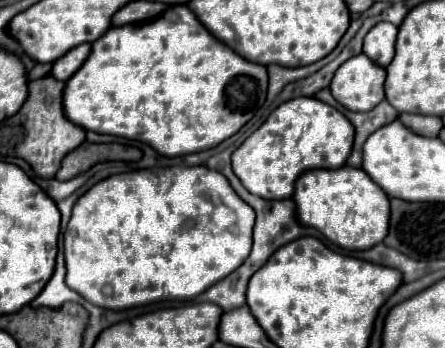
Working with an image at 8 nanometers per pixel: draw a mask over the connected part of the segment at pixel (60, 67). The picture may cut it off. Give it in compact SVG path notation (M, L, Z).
M78 44L76 48L72 48L70 52L66 52L62 58L58 58L54 64L52 64L52 76L56 80L62 80L66 82L80 66L82 62L86 60L86 56L90 54L90 44Z

